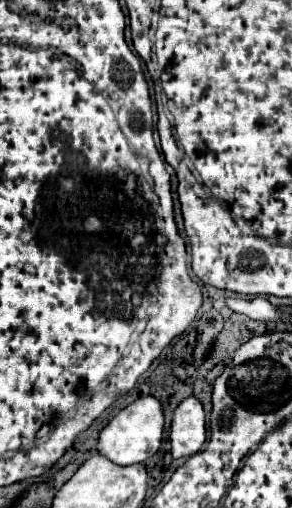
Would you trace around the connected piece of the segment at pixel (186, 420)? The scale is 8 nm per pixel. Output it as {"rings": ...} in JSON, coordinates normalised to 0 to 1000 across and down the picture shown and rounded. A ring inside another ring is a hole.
{"rings":[[[640,781],[613,793],[586,829],[586,896],[592,904],[654,900],[688,888],[702,872],[702,809],[668,781]]]}

